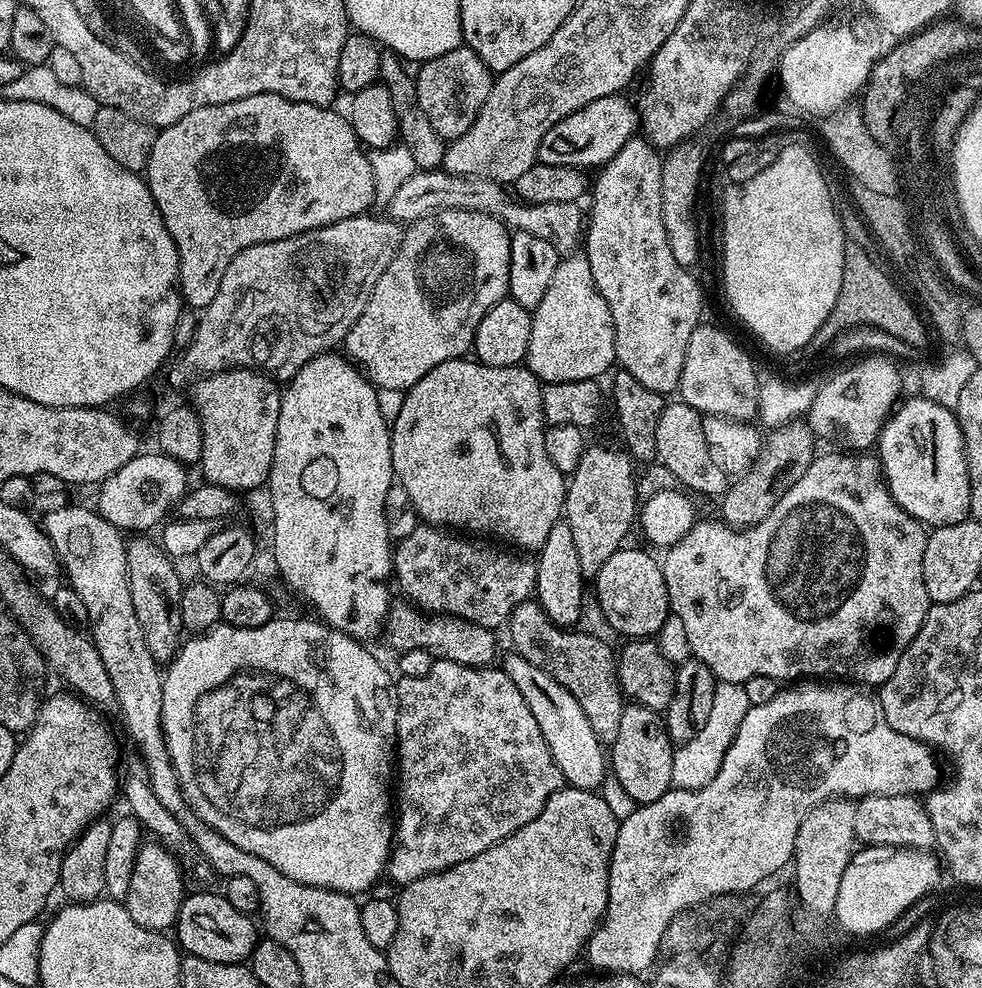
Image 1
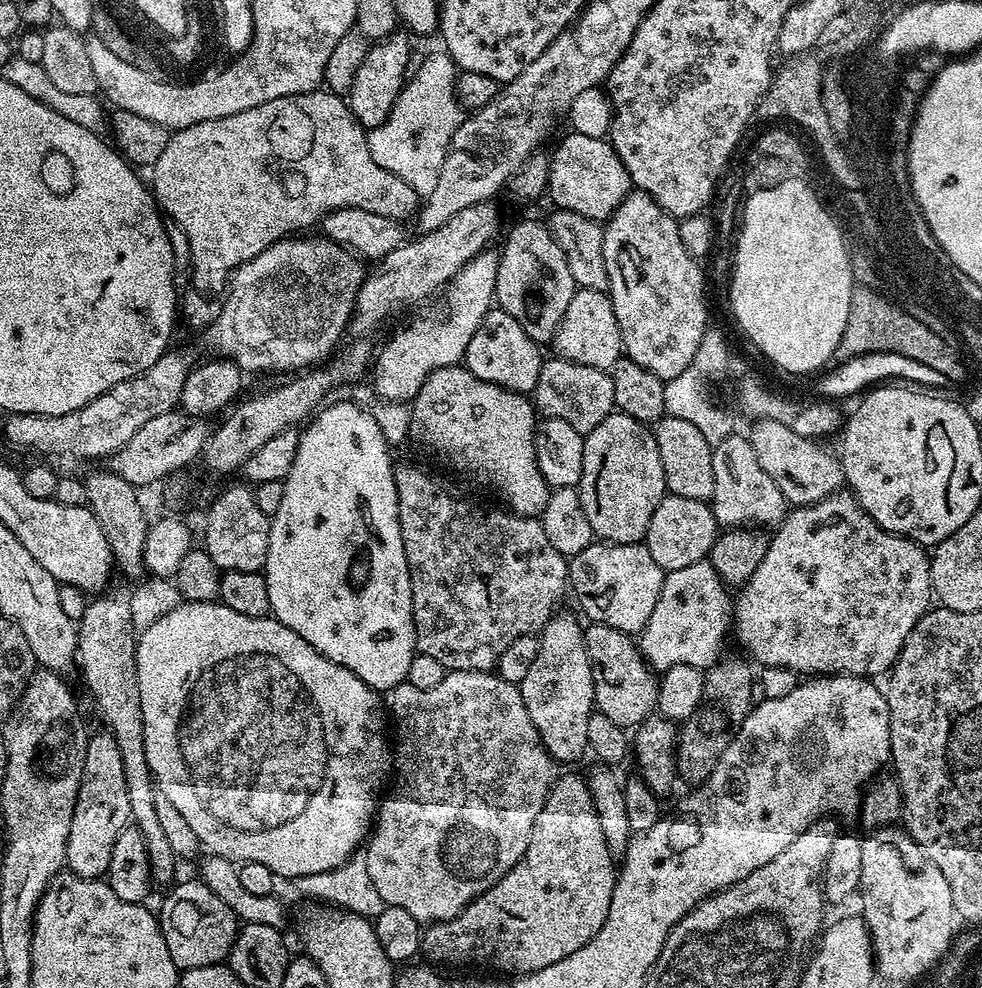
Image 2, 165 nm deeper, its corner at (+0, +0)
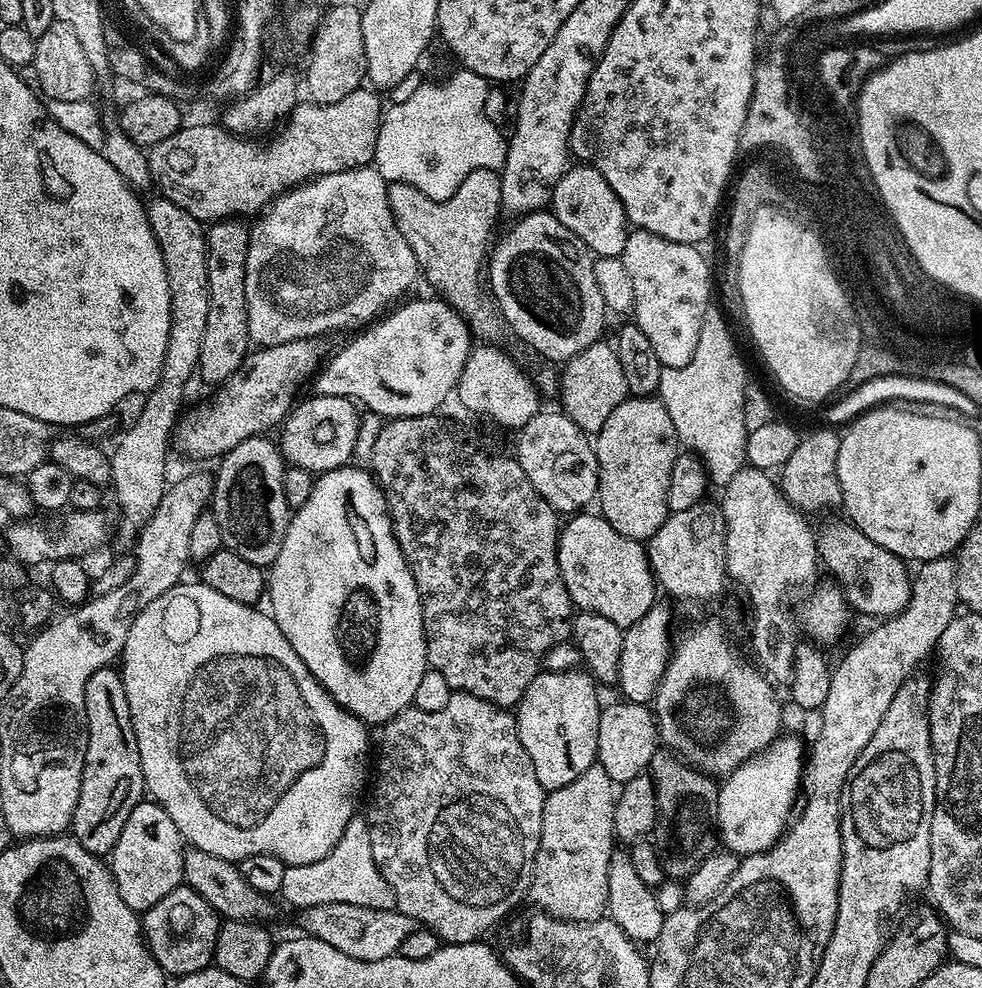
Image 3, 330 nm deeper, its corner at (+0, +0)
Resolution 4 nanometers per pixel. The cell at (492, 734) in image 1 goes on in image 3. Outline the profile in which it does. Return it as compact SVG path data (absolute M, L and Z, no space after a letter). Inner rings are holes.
M453 691L450 702L440 710L418 710L410 707L402 710L383 725L380 736L380 757L374 760L374 783L370 788L372 801L368 804L366 817L370 830L371 849L374 862L382 877L390 884L396 899L397 912L416 920L417 925L430 928L446 944L465 944L480 940L487 928L492 928L520 899L529 895L532 886L532 871L536 861L536 851L540 845L540 831L544 825L544 798L546 789L534 774L530 754L518 738L516 717L507 708L486 702L474 694Z

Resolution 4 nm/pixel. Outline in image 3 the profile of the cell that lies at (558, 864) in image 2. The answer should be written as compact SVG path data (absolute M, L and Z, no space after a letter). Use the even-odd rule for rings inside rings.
M597 762L570 786L553 788L544 798L544 825L532 871L530 900L557 920L598 920L608 906L608 863L614 851L617 785Z

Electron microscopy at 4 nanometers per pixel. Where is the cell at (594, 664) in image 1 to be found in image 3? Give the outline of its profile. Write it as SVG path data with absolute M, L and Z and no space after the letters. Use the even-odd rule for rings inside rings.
M619 702L601 707L598 718L598 750L596 759L619 786L649 771L652 757L658 751L658 733L653 713L645 705Z

